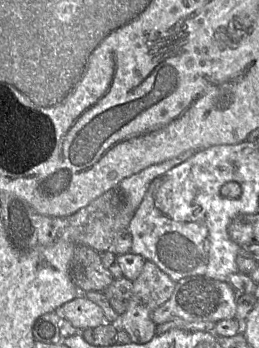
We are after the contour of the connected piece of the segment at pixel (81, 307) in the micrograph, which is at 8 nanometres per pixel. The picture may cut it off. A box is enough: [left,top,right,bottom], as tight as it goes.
[59,295,105,330]

